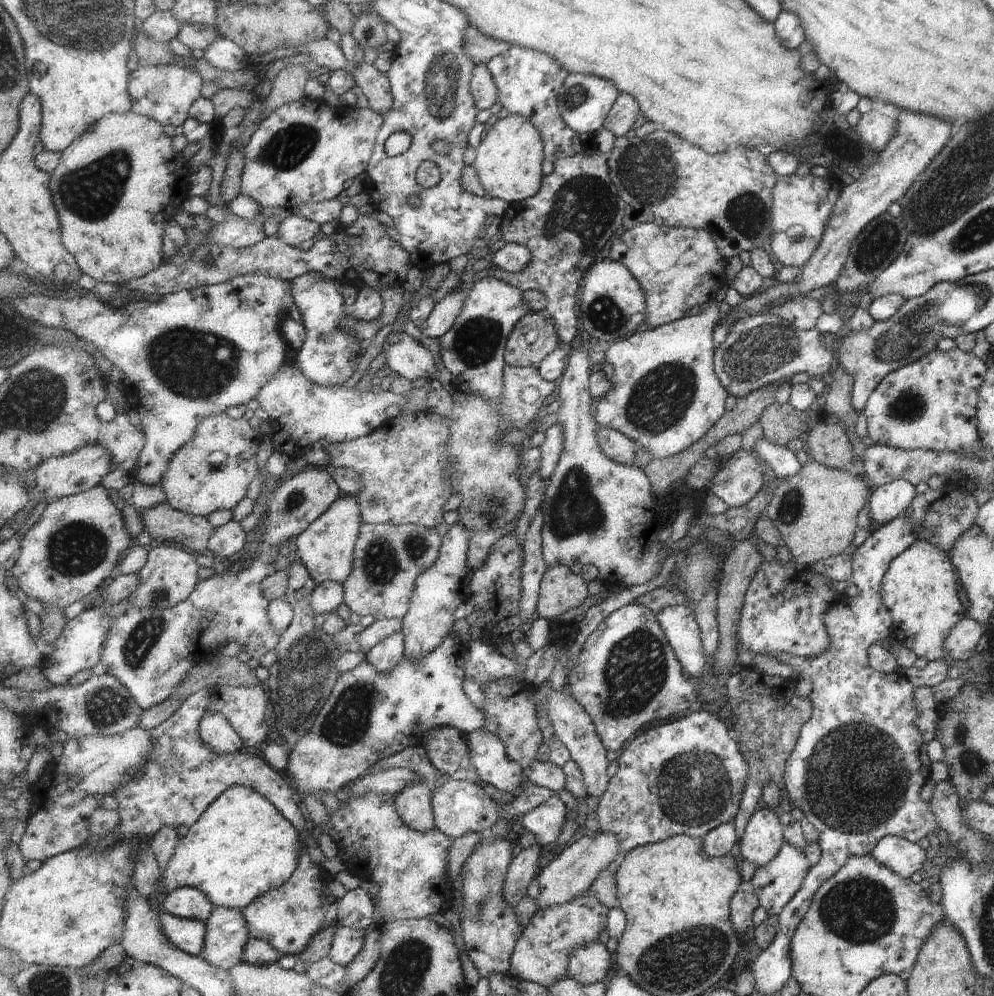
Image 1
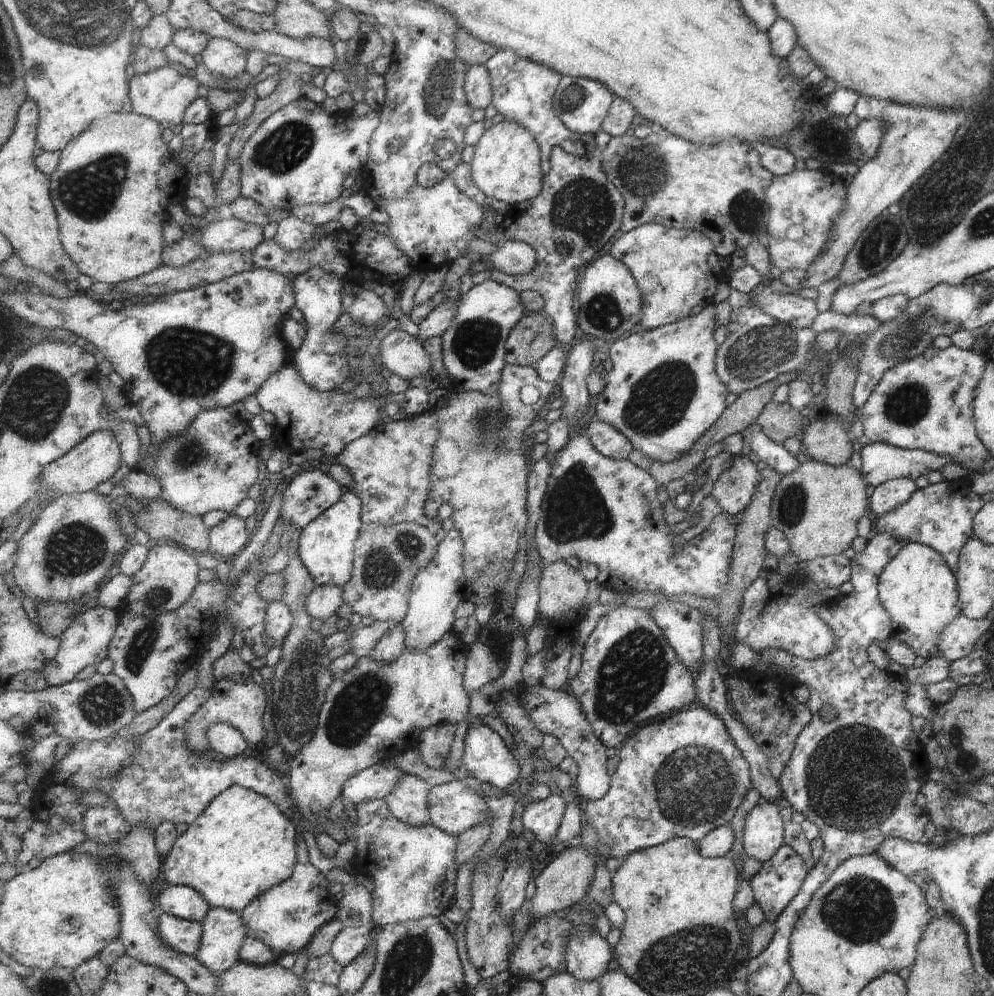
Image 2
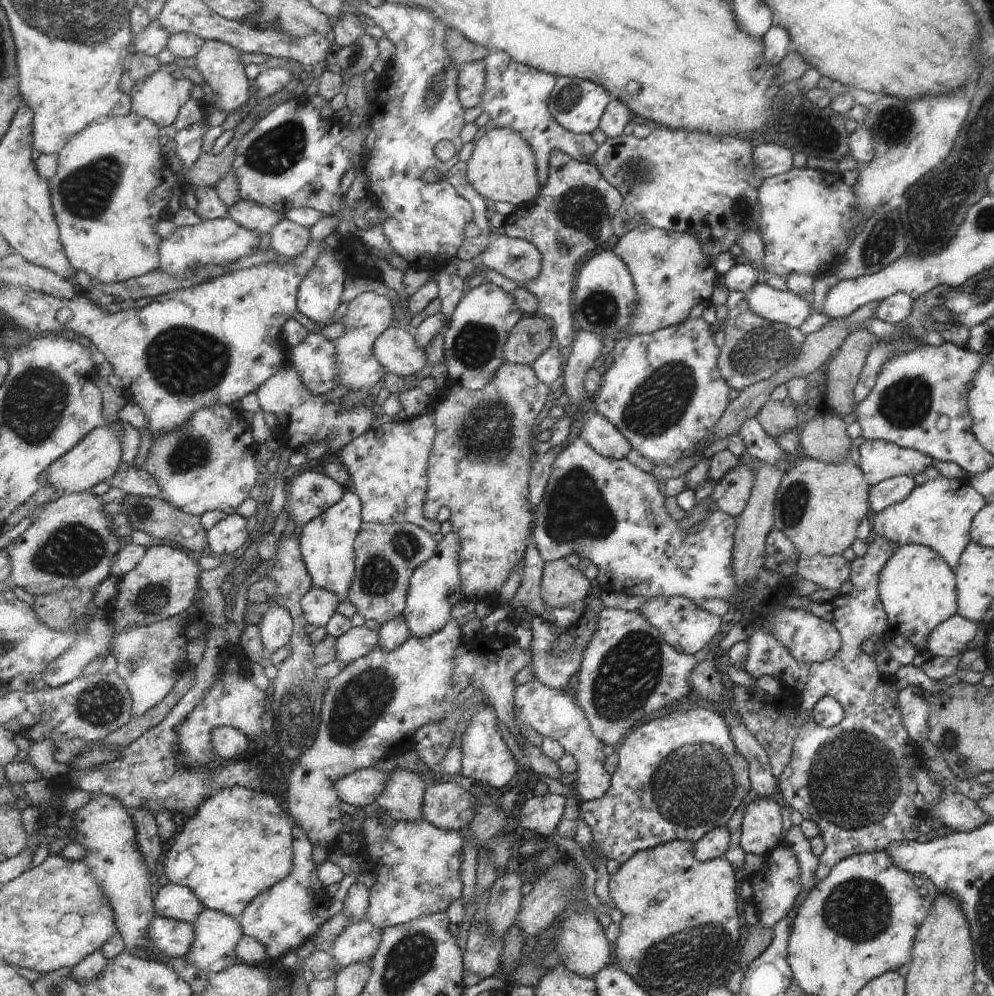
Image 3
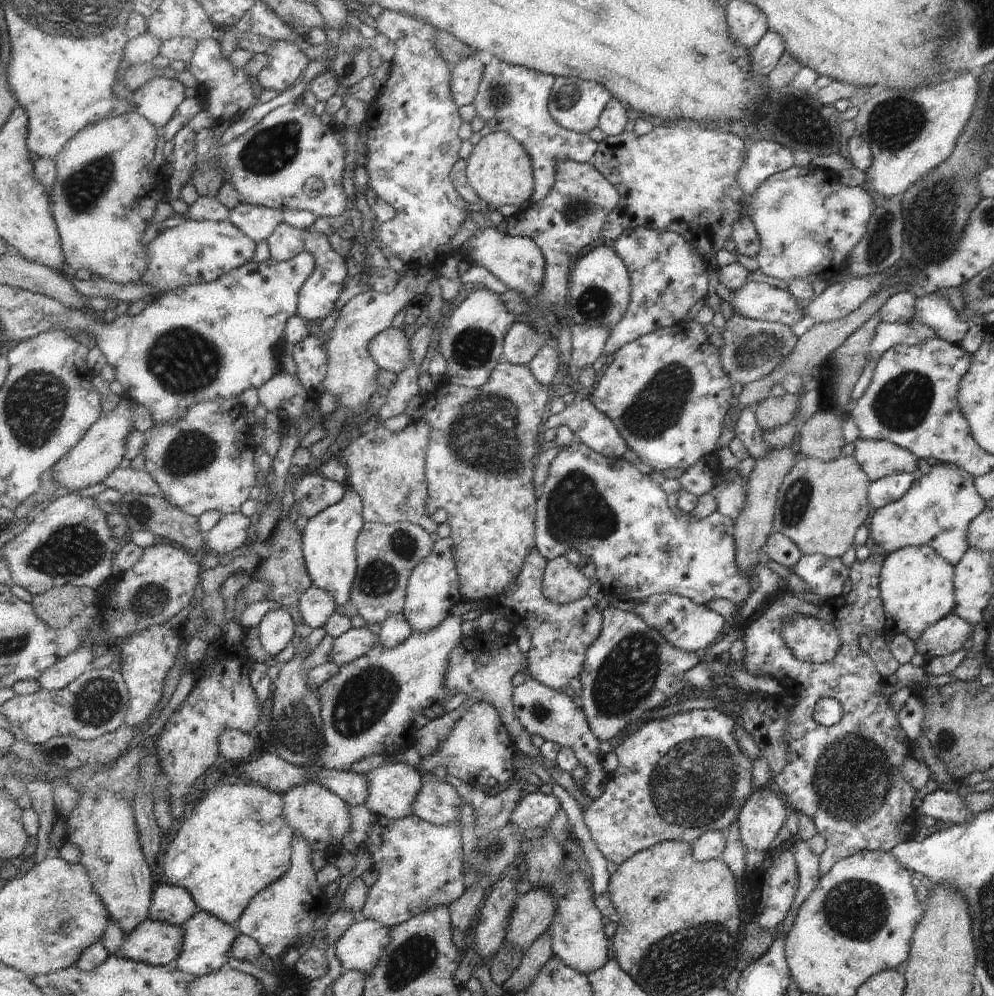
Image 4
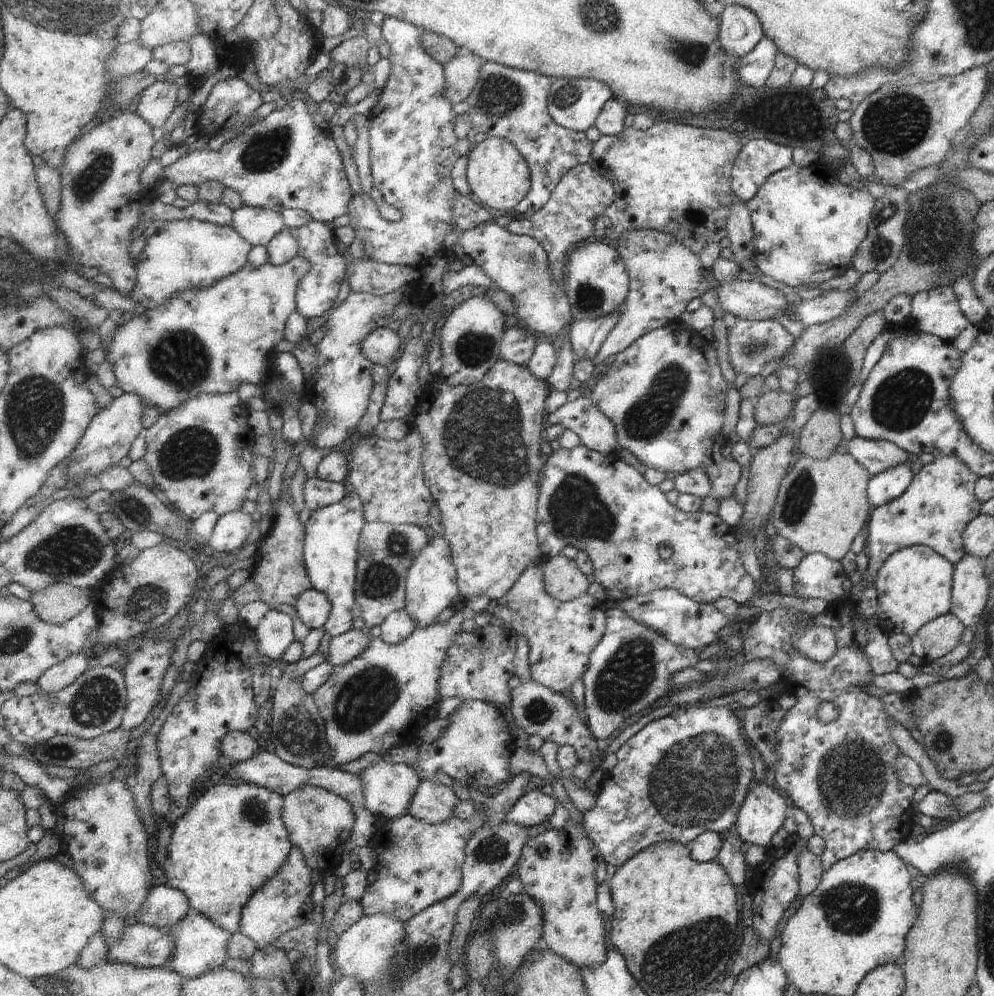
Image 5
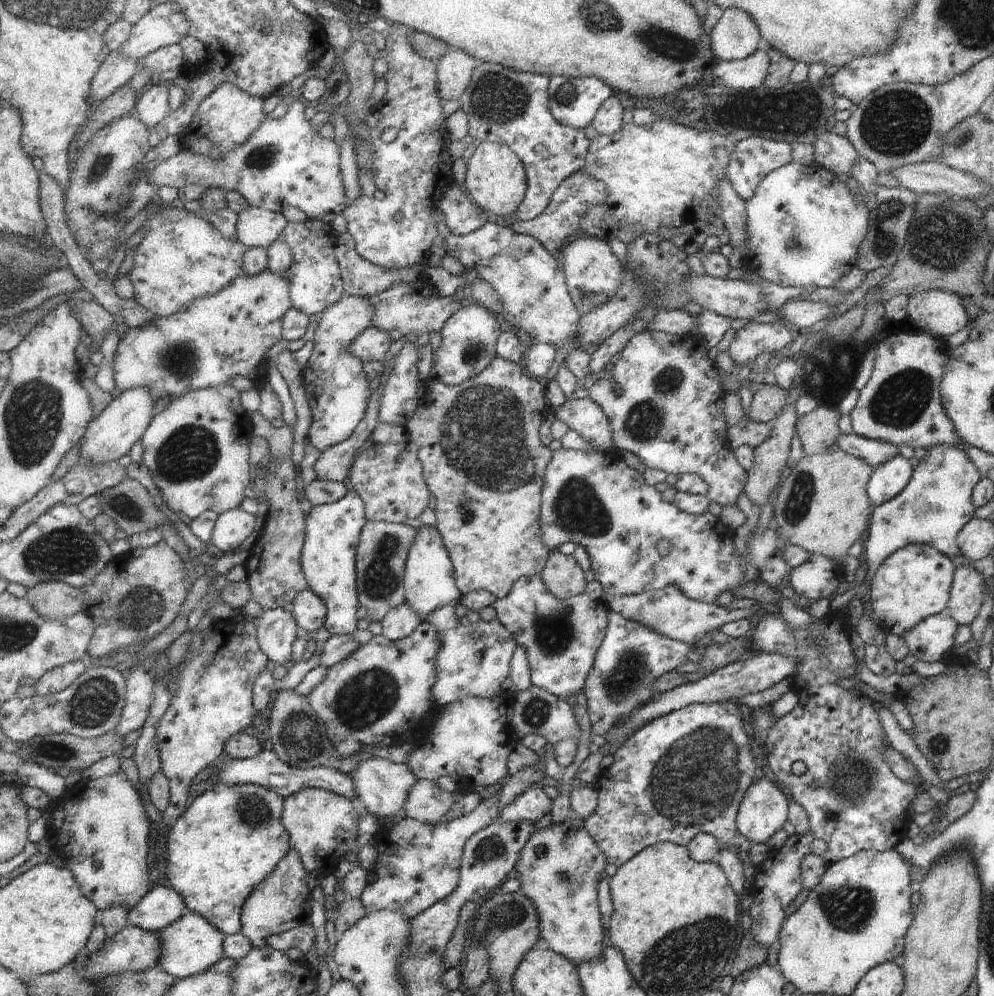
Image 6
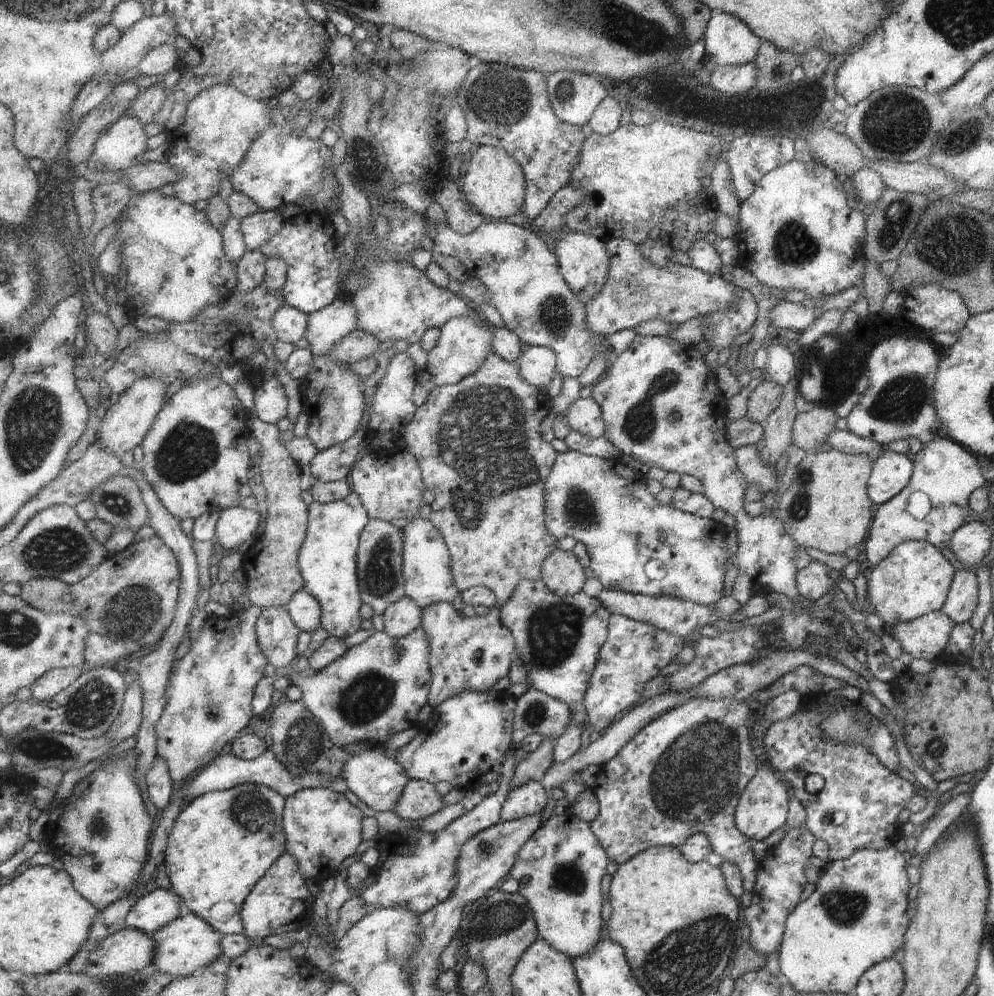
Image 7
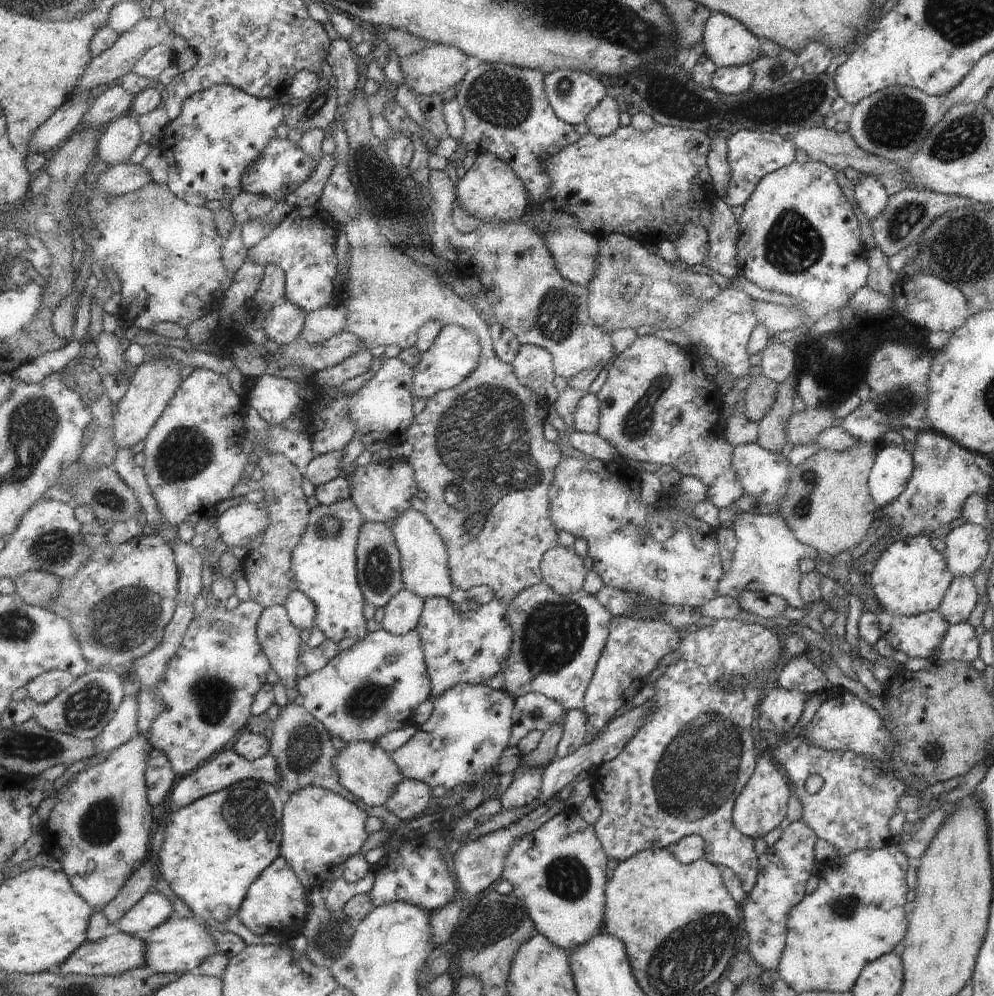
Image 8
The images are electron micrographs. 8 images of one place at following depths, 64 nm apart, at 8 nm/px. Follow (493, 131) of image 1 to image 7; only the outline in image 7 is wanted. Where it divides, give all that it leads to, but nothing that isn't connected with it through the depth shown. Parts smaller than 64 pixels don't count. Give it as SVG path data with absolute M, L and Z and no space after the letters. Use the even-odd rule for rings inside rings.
M491 146L478 147L467 174L459 180L459 184L467 201L486 220L502 221L520 214L526 202L526 179L521 166L504 151L498 151Z

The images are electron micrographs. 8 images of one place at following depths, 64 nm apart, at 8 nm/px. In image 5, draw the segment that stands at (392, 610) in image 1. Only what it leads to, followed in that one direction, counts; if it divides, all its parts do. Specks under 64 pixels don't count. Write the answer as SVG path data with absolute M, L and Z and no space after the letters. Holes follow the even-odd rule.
M366 522L361 532L356 583L356 604L362 612L364 623L370 627L382 626L389 614L406 608L406 582L409 570L413 560L429 540L423 528L410 523L393 525Z

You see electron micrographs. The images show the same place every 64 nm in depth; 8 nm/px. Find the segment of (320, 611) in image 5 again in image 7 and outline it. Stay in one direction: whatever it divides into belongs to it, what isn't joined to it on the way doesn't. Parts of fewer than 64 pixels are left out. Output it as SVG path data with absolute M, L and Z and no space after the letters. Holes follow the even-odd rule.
M305 590L297 592L286 607L293 623L301 630L313 634L322 627L322 609L319 602Z

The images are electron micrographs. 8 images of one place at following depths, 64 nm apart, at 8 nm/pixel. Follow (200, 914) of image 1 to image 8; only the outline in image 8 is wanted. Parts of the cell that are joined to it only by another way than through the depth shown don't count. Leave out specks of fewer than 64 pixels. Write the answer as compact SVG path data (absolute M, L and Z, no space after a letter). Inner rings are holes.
M153 892L135 904L113 928L139 939L162 926L174 914L173 904L163 894Z

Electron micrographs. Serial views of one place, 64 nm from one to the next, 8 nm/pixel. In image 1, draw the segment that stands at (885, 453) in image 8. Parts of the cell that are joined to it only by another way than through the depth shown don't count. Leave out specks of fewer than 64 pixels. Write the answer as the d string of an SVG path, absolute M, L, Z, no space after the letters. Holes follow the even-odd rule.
M902 479L870 489L870 519L883 525L901 515L915 495L914 486Z

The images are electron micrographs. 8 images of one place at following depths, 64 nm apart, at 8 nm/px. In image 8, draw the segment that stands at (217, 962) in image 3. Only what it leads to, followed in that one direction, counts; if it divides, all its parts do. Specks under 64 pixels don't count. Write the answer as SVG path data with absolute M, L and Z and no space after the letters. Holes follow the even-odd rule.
M174 914L162 926L145 935L146 962L155 973L178 973L179 975L197 971L209 954L217 953L216 936L209 934L202 921L193 916L192 918L179 918Z

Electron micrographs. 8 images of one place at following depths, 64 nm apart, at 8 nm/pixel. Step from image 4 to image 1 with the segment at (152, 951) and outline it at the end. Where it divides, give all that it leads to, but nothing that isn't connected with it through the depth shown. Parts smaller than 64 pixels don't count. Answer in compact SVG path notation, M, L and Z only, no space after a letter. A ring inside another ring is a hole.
M162 911L160 920L165 935L174 946L195 957L203 955L208 933L205 922Z

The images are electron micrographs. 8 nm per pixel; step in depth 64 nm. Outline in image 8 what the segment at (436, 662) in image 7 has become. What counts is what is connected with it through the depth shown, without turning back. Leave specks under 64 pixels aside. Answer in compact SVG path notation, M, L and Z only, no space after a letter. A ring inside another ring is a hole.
M447 598L425 599L418 631L432 678L432 694L438 697L460 683L485 684L487 678L502 674L513 643L508 614L511 603L494 599L476 610L459 612Z

